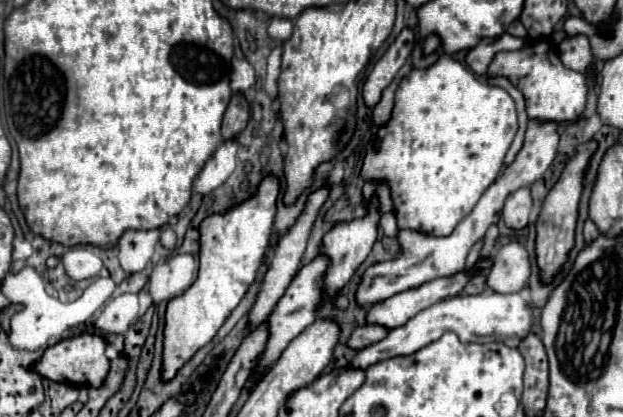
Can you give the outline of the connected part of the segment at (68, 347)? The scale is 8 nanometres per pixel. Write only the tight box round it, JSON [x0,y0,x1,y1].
[31,333,109,387]

